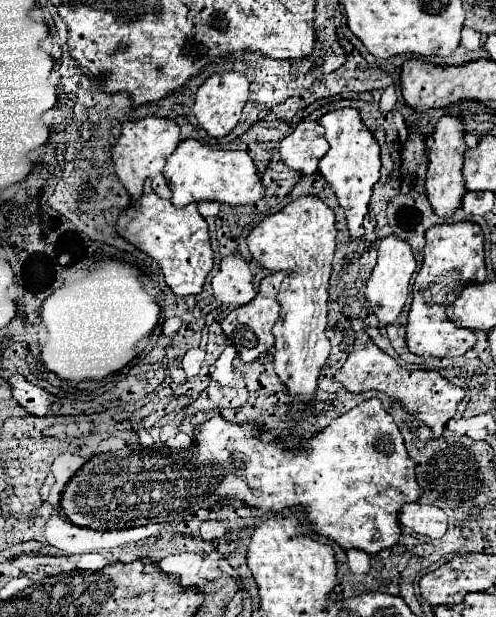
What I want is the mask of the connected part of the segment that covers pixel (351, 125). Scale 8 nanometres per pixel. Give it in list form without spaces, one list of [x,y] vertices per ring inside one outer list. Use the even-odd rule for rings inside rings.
[[[345,107],[345,109],[329,111],[319,119],[319,123],[325,127],[325,139],[329,141],[329,151],[319,161],[319,173],[333,189],[339,205],[345,209],[349,235],[353,239],[363,237],[361,221],[367,213],[371,189],[379,181],[379,169],[381,169],[379,145],[373,139],[373,135],[367,131],[367,127],[363,125],[357,109]]]

